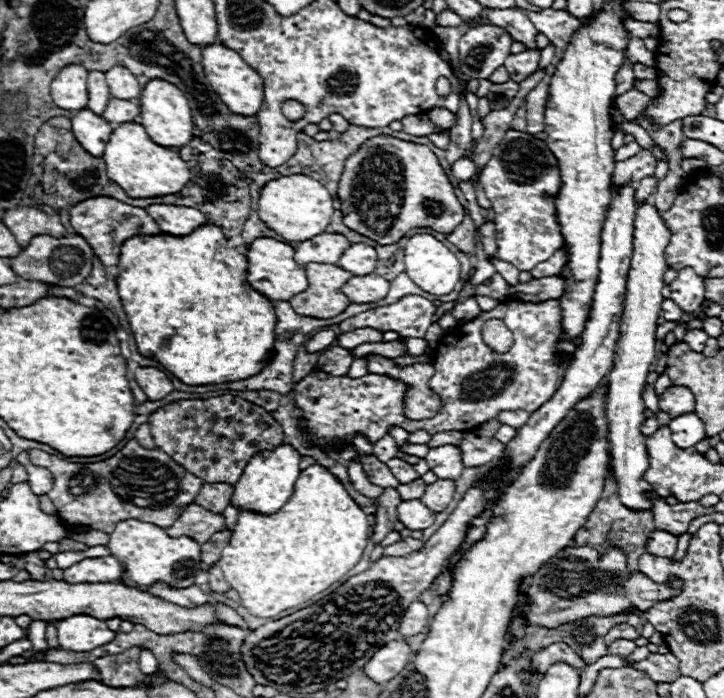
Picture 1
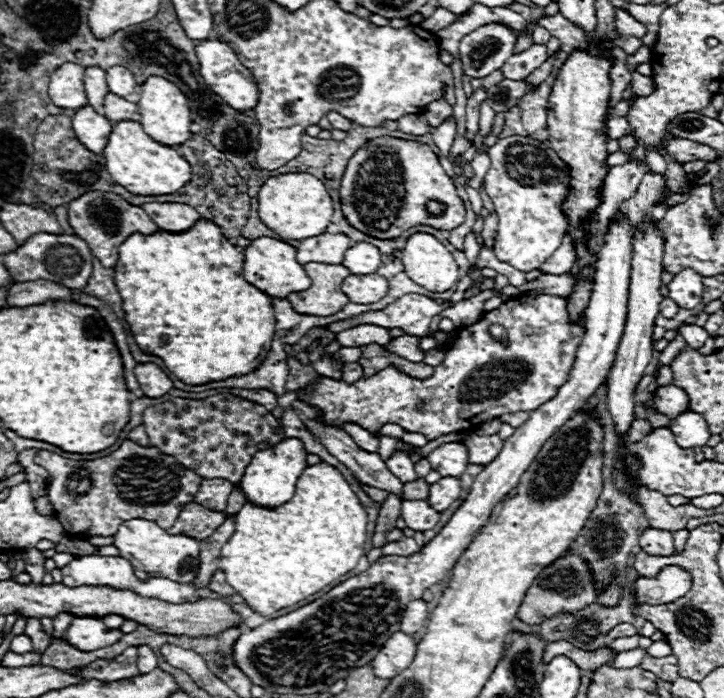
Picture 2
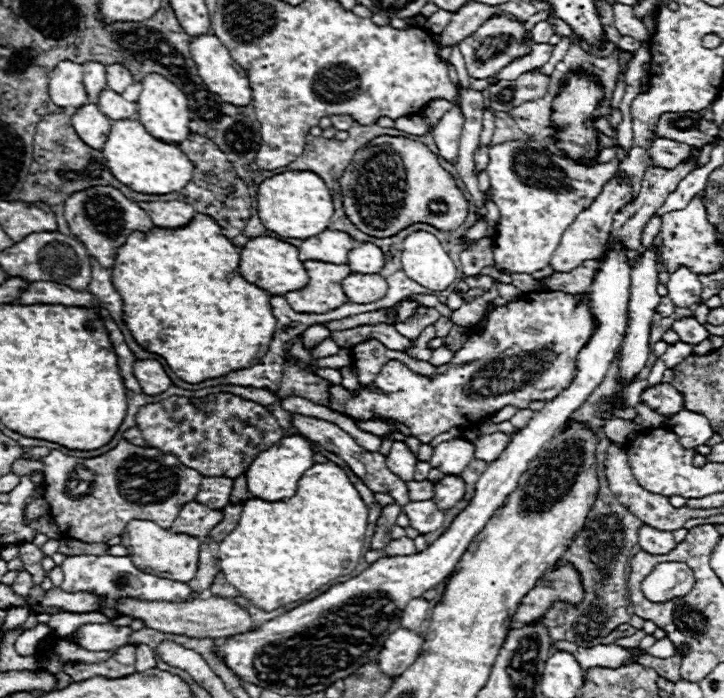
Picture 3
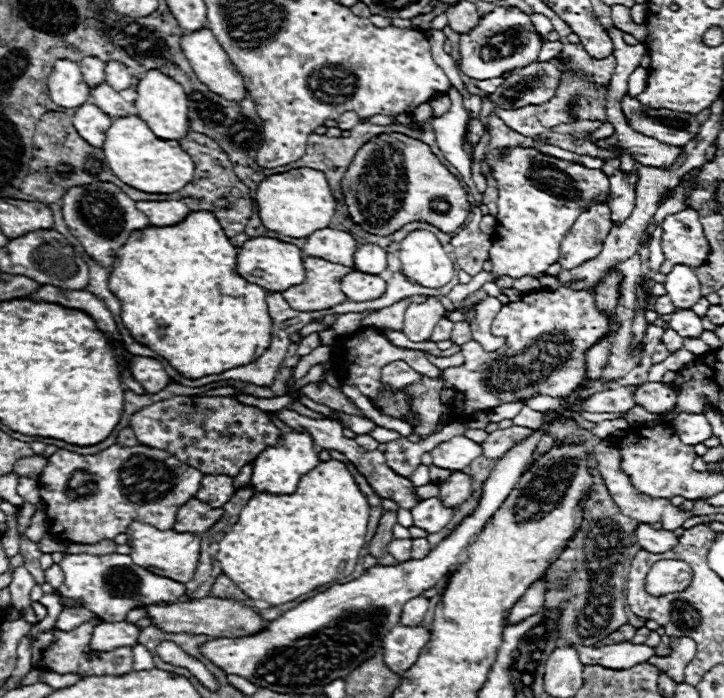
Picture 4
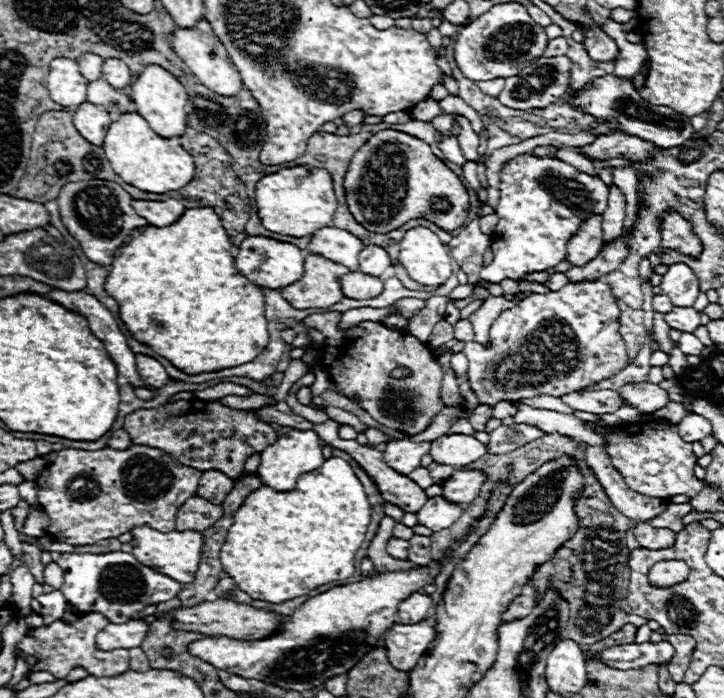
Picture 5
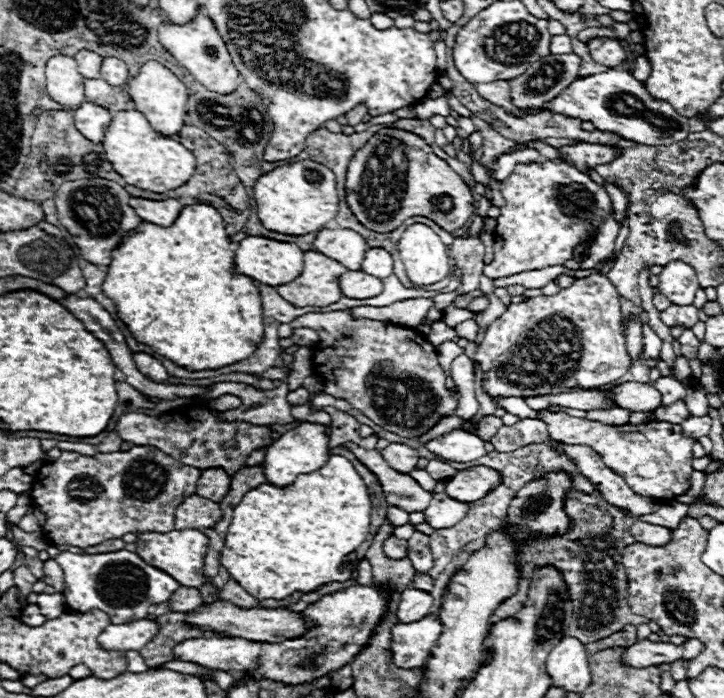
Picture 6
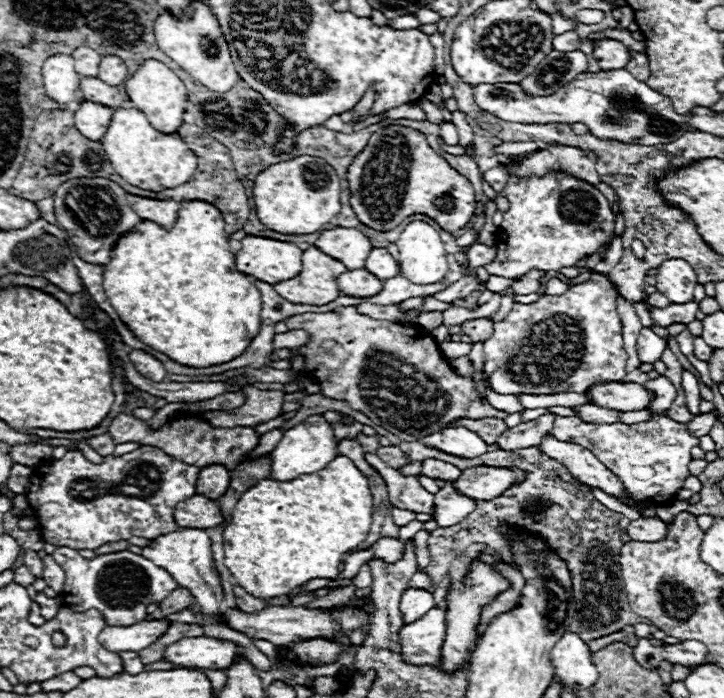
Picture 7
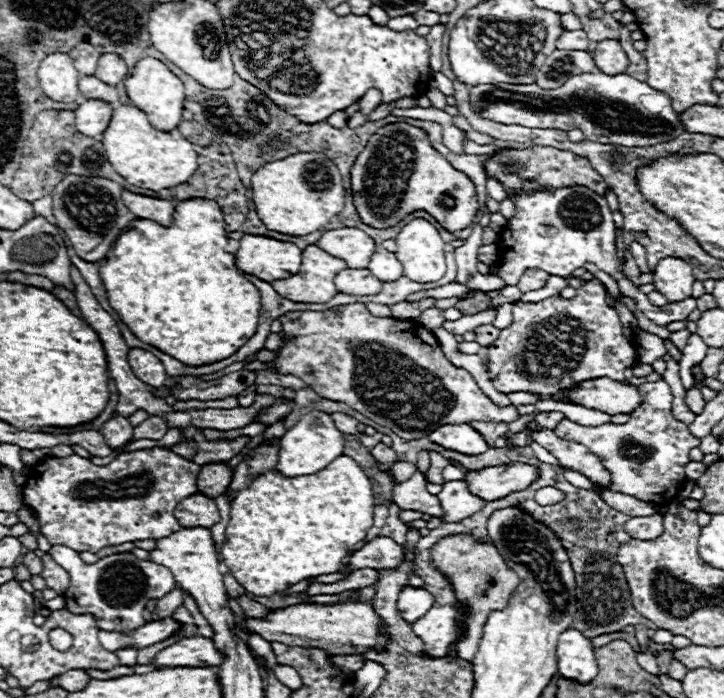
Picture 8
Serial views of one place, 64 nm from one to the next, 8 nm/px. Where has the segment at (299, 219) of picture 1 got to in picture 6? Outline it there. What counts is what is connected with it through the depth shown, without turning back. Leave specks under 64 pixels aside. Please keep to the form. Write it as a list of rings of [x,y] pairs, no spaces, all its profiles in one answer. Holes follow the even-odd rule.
[[[312,160],[280,166],[258,178],[254,186],[254,200],[258,206],[258,218],[264,228],[288,236],[304,236],[310,232],[318,232],[338,212],[336,176],[332,170]]]

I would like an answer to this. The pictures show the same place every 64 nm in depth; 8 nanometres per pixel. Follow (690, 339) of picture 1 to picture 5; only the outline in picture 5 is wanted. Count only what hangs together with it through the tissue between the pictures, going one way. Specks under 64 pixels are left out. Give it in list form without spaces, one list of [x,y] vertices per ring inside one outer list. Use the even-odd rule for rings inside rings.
[[[674,306],[666,316],[664,316],[666,324],[670,328],[676,328],[680,332],[694,332],[700,326],[700,312],[696,312],[694,308],[678,308]]]

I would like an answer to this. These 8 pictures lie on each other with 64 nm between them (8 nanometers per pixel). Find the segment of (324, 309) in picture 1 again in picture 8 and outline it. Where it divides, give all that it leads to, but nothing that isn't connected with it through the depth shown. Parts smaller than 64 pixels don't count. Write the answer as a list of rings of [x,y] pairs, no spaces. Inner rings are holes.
[[[308,246],[302,252],[300,272],[294,278],[270,282],[270,284],[280,296],[292,302],[322,304],[338,294],[334,286],[334,278],[344,268],[346,262],[342,262],[340,258],[326,254],[318,246]]]

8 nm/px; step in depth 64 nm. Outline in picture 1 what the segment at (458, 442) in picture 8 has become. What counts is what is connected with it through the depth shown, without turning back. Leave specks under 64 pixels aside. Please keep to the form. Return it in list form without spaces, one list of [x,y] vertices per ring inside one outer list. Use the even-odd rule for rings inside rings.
[[[452,444],[430,448],[430,452],[426,454],[426,462],[440,480],[458,480],[464,470],[460,448]]]

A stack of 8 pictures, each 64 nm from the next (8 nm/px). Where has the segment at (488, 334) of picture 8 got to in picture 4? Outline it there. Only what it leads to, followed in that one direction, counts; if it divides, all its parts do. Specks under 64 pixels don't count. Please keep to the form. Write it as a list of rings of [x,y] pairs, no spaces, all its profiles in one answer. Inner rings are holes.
[[[456,322],[454,328],[452,328],[452,334],[450,334],[450,342],[462,346],[462,344],[466,344],[468,340],[472,340],[470,324],[466,324],[466,322]]]

